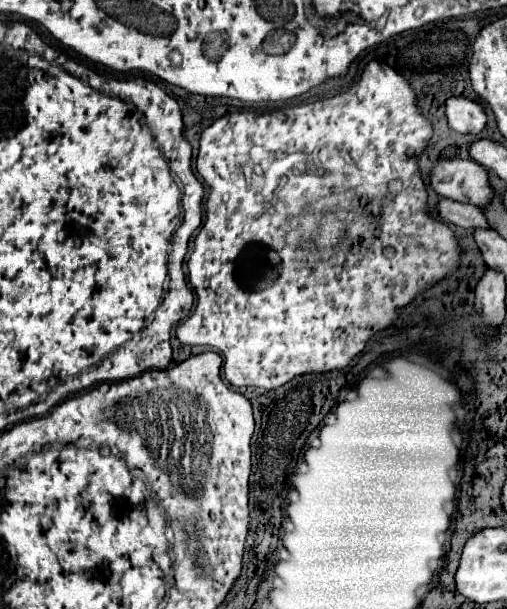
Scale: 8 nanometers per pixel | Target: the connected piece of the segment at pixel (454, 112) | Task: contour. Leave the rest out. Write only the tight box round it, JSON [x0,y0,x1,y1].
[444,97,486,133]

